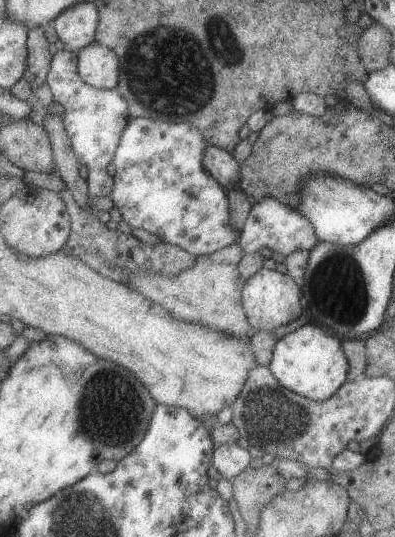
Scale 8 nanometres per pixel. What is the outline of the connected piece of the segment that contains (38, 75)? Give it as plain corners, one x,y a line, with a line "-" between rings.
32,25
29,31
29,63
24,77
33,84
34,90
47,82
53,61
45,28
42,25

